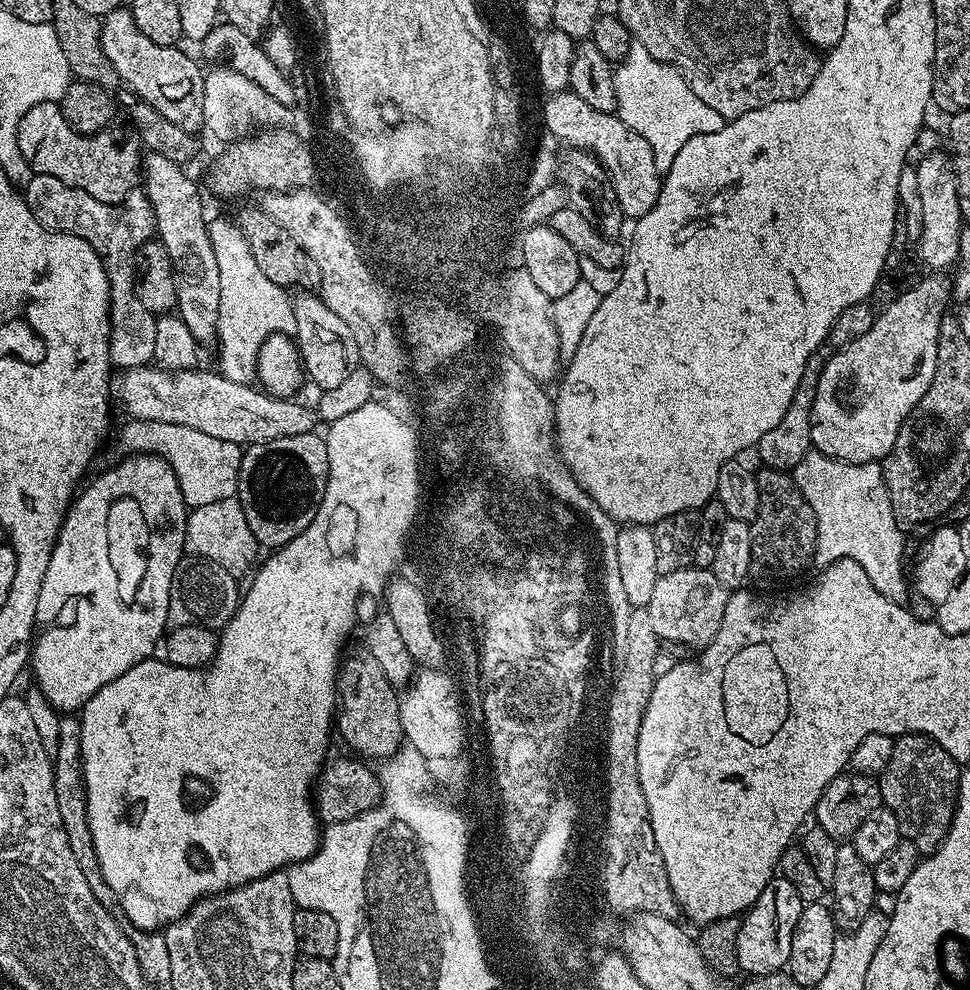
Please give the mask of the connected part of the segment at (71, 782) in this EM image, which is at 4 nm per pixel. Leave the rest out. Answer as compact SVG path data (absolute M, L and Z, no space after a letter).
M72 716L63 717L59 724L59 740L53 759L53 772L55 774L55 798L58 799L58 810L61 811L63 825L66 826L67 838L70 841L70 848L74 853L74 858L81 867L82 874L85 875L86 882L90 885L90 890L101 903L102 908L114 918L117 925L125 927L129 925L125 911L121 909L118 896L106 886L106 880L102 875L101 866L98 863L97 854L94 851L93 838L90 834L88 819L86 818L85 792L83 779L83 764L80 760L81 732L79 721Z

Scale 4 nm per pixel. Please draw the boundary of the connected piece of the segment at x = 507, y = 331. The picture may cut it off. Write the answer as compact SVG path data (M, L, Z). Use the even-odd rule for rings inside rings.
M524 271L509 277L491 308L490 318L499 325L519 366L539 382L555 381L562 368L562 353L558 330L552 320L552 301L533 285L534 278L526 276Z

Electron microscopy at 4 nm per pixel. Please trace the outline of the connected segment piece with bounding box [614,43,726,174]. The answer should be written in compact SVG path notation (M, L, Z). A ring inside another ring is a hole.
M633 43L628 49L628 55L619 61L614 68L616 77L614 78L614 90L616 91L616 110L615 115L619 116L630 130L642 134L646 142L650 142L650 150L654 150L654 162L658 166L661 174L670 170L670 162L678 155L678 150L682 150L685 142L690 142L698 134L714 134L714 130L722 130L726 123L722 114L718 110L710 110L694 90L686 82L686 78L676 69L675 64L667 64L649 54L640 44Z

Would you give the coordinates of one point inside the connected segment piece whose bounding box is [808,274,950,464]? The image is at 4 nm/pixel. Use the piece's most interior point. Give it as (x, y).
(866, 390)

